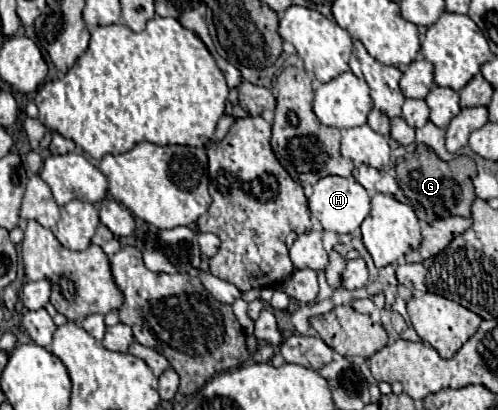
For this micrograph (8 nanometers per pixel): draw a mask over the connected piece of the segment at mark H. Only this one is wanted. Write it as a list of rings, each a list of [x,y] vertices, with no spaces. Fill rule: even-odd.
[[[324,177],[314,185],[314,193],[308,199],[310,213],[320,221],[324,231],[334,231],[334,233],[352,233],[354,229],[360,227],[360,223],[366,219],[370,213],[370,195],[366,189],[354,179],[354,177]]]

